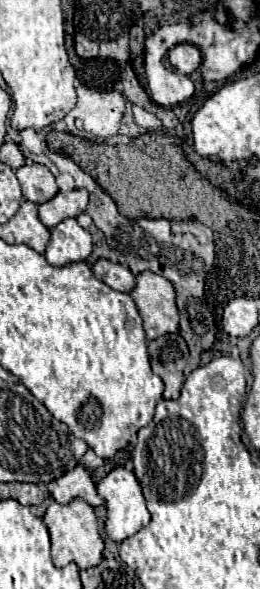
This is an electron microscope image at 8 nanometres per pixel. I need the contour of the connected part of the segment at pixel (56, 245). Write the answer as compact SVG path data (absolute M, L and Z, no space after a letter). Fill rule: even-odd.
M67 218L51 228L51 238L45 248L45 258L51 266L81 262L91 254L91 234L83 230L75 218Z

